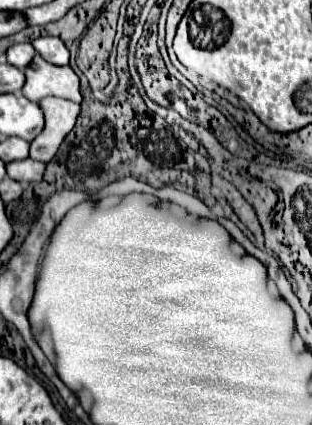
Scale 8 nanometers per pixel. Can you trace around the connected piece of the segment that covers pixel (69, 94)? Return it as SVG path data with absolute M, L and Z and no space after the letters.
M39 54L25 68L23 96L31 102L39 102L45 96L59 96L71 102L81 102L79 78L71 66L55 66L43 60Z

